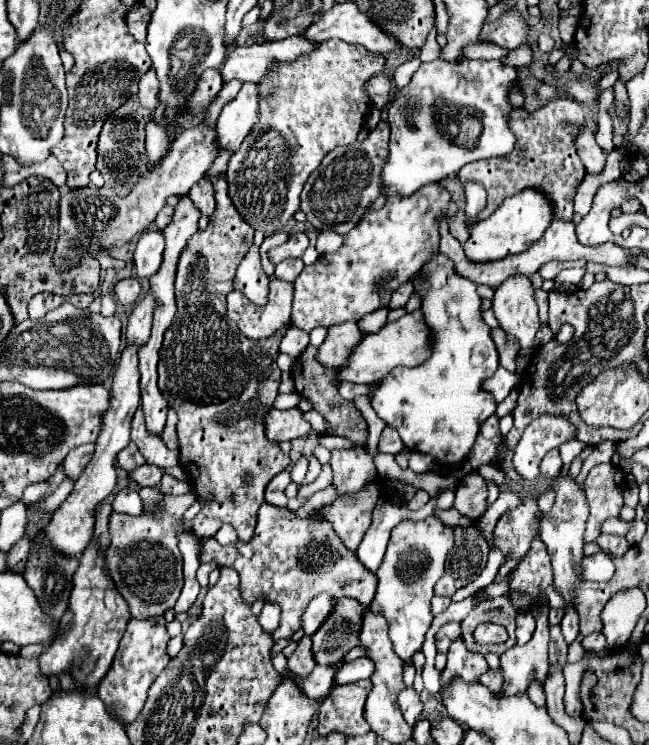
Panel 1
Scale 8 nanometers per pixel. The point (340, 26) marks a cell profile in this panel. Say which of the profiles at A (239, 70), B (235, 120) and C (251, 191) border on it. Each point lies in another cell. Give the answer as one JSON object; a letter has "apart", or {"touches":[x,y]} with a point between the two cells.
{"A":{"touches":[310,39]},"B":"apart","C":{"touches":[355,44]}}

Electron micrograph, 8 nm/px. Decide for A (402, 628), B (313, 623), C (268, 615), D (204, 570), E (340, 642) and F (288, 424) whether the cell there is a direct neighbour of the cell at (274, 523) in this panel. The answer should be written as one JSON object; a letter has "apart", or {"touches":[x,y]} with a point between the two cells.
{"A":{"touches":[375,589]},"B":{"touches":[310,600]},"C":{"touches":[279,615]},"D":{"touches":[211,561]},"E":{"touches":[352,598]},"F":"apart"}

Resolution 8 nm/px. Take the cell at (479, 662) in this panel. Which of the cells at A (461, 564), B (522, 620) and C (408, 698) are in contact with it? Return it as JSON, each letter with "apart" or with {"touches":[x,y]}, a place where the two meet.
{"A":"apart","B":"apart","C":"apart"}

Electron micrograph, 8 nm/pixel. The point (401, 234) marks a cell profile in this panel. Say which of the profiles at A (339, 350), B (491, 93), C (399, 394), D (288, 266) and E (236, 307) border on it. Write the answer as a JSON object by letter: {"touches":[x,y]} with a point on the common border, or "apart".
{"A":{"touches":[342,322]},"B":{"touches":[413,192]},"C":{"touches":[427,262]},"D":{"touches":[298,274]},"E":{"touches":[292,303]}}

